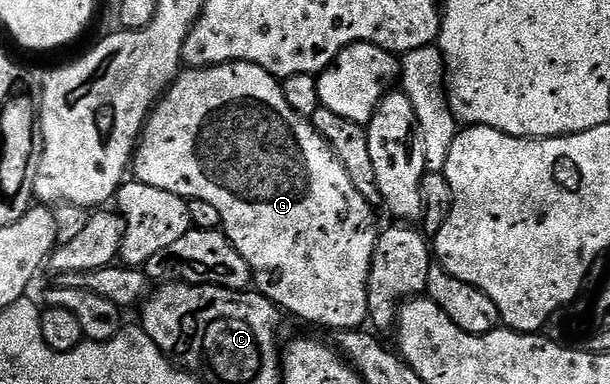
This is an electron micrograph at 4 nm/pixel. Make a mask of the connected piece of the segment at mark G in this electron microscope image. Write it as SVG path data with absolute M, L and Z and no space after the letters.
M225 62L223 66L207 66L205 68L190 68L179 73L170 84L169 90L158 99L150 111L146 124L142 128L138 145L132 155L132 174L135 179L152 188L164 188L184 199L208 200L220 212L221 229L230 243L244 256L250 265L252 282L257 293L262 294L269 302L281 308L287 315L295 314L314 326L327 326L330 330L345 332L365 327L368 322L368 276L370 264L374 255L374 245L380 233L379 227L374 227L374 214L371 203L356 192L356 184L352 184L352 176L344 172L344 164L332 152L329 144L316 132L313 121L301 118L284 100L282 84L273 74L251 62Z

